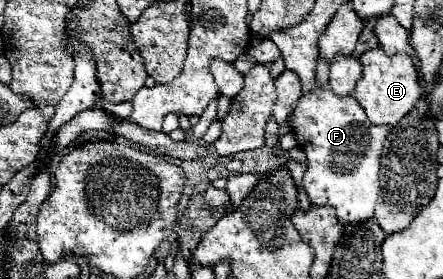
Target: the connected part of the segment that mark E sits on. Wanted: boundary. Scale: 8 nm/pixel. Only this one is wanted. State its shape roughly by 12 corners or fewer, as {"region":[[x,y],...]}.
{"region":[[363,53],[353,91],[373,125],[395,127],[423,97],[415,61]]}

